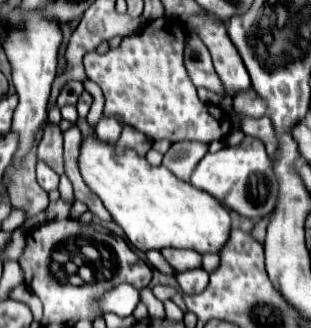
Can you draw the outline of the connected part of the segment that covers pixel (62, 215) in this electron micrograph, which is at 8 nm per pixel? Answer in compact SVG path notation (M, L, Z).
M59 198L56 202L50 202L46 209L47 220L66 219L70 216L72 204Z

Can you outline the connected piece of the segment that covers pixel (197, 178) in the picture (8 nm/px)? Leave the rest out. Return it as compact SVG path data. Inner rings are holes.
M245 136L237 146L225 146L215 154L205 154L191 176L191 184L209 192L221 204L247 218L263 218L273 212L275 200L279 196L279 182L273 174L273 162L265 152L263 142L253 136ZM251 170L257 170L257 174L251 174Z

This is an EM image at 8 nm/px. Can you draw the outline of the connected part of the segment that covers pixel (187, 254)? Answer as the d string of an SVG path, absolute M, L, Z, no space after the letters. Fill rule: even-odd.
M163 248L161 254L165 256L165 260L167 260L177 272L201 268L201 258L203 258L203 254L199 254L199 252L195 252L195 250L189 250L189 248Z

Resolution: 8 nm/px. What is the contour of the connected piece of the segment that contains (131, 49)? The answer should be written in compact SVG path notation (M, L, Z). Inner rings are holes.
M177 18L151 20L137 36L125 36L119 48L111 48L107 54L87 52L85 68L91 68L91 80L99 84L105 94L105 116L123 116L125 124L145 132L151 140L167 138L213 142L225 138L231 132L231 120L227 112L217 106L203 104L197 98L197 90L185 70L183 52L187 44L187 32Z

